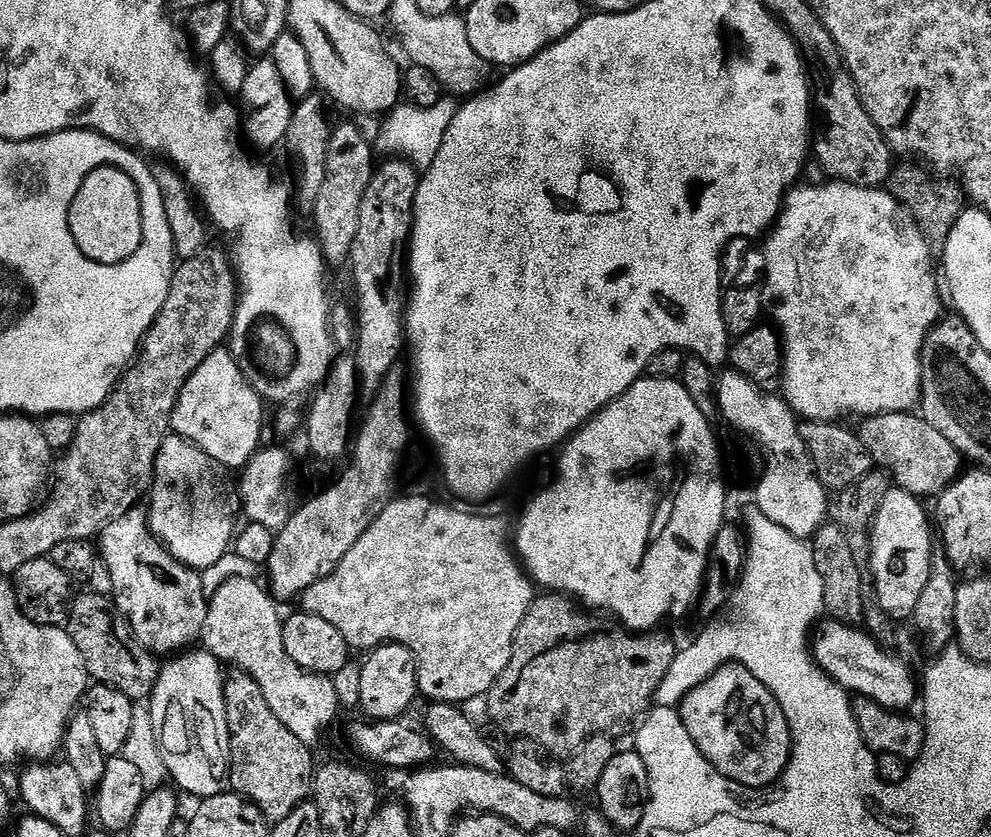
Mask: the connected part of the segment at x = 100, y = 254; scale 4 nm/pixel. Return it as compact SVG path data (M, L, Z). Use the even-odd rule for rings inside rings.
M99 168L90 173L74 198L68 221L78 251L97 267L128 264L130 258L138 254L146 238L146 222L138 186L130 174L117 168Z

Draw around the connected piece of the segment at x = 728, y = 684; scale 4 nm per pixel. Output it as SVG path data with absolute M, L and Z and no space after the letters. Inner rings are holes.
M724 664L684 696L679 709L688 736L726 780L747 788L775 785L792 756L792 735L782 706L770 690L740 664Z

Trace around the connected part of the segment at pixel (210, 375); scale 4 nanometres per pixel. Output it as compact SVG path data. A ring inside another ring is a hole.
M217 350L208 355L206 362L202 362L202 366L198 366L194 374L190 374L186 386L182 386L178 406L174 406L172 415L172 432L184 440L194 442L223 468L243 470L257 449L261 447L260 435L264 432L264 408L266 409L265 401L261 400L254 386L250 386L238 362L232 357L231 351Z

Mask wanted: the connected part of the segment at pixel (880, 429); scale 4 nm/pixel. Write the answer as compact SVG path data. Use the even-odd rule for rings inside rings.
M915 411L883 412L877 416L865 416L859 421L859 424L860 441L872 456L873 465L877 469L885 468L896 479L893 480L895 487L906 490L912 496L939 497L940 493L946 491L962 475L962 467L960 468L962 457L959 450L943 434L938 434L938 430L934 430L934 426L930 426L930 422L926 422L923 415L917 414Z

